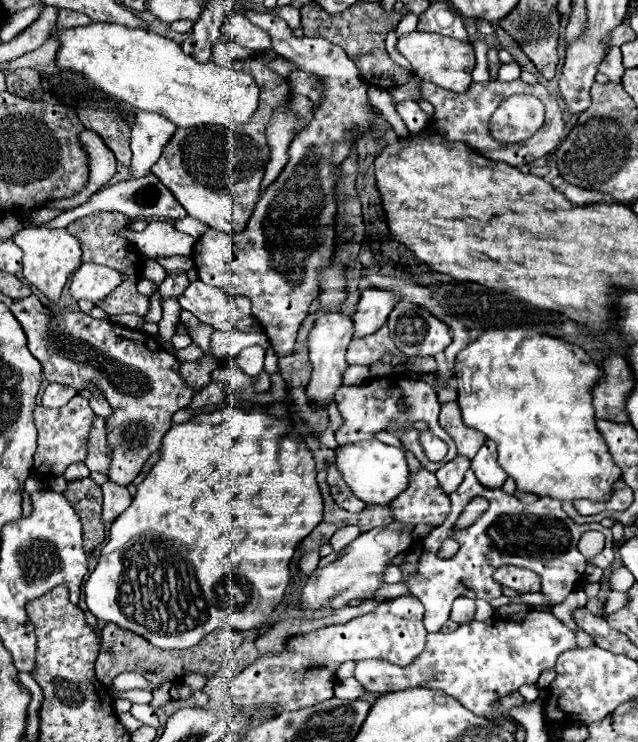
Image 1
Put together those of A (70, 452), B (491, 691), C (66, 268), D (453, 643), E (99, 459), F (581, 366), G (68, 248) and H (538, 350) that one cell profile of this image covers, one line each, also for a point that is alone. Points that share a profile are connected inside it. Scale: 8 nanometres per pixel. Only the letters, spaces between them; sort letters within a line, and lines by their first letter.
A
B D
C G
E
F H

